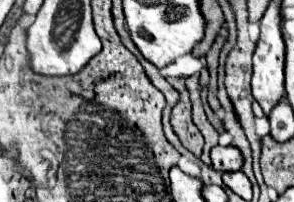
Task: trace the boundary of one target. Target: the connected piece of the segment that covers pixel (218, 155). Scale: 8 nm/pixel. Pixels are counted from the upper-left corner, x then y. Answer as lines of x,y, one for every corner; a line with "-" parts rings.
217,145
211,149
211,161
219,171
237,171
243,167
243,153
233,145

